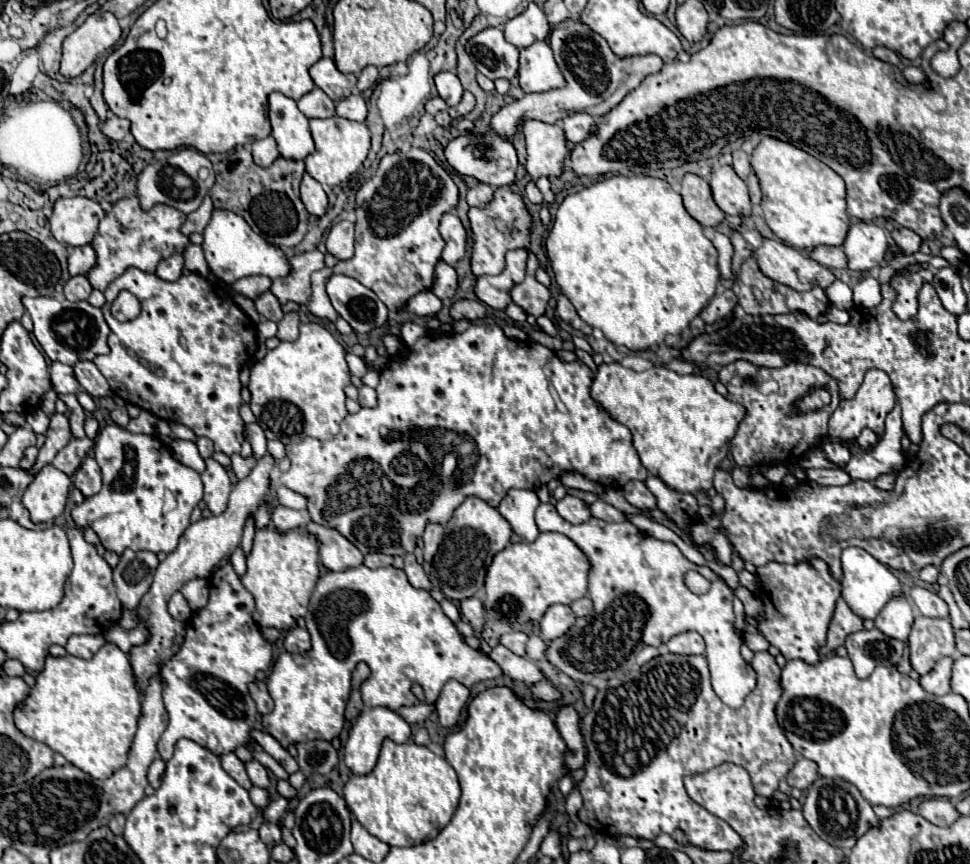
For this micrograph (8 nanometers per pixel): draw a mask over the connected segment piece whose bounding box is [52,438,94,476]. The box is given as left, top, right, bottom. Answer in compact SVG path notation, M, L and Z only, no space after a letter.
M72 438L72 440L56 454L56 458L52 460L52 466L58 468L58 470L62 470L64 474L72 476L72 474L80 468L80 464L82 464L84 456L88 454L88 450L92 448L92 444L94 444L94 442L92 442L90 438L84 438L84 440Z

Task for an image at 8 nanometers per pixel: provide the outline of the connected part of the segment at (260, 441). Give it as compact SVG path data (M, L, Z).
M246 424L246 440L252 444L254 456L262 458L266 454L266 436L258 424Z

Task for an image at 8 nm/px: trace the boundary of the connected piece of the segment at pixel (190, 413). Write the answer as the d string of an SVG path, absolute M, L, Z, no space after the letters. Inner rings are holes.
M128 268L106 288L104 296L106 304L102 306L102 312L110 326L110 352L106 356L96 356L94 364L106 376L110 390L126 402L152 412L160 420L180 422L192 428L196 436L210 438L216 446L216 452L224 452L226 456L240 452L240 446L244 442L244 420L238 414L242 402L242 384L238 380L238 372L242 364L246 364L256 352L256 328L252 328L252 320L234 304L234 298L222 286L212 284L204 276L194 272L182 276L176 282L166 282L156 274L142 272L138 268ZM120 290L130 290L140 300L142 312L138 318L118 322L112 316L110 306Z

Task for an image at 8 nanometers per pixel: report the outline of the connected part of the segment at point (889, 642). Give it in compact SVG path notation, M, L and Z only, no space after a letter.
M878 628L854 632L846 638L844 646L858 678L868 678L876 666L896 666L904 654L904 644Z

